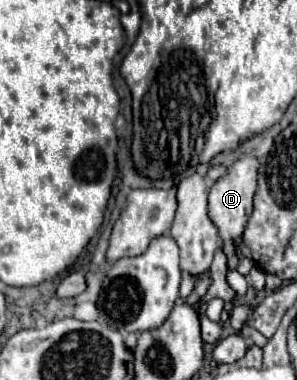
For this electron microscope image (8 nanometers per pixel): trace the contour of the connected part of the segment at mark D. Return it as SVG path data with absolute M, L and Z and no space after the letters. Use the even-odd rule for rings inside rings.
M242 157L228 169L226 177L218 179L212 185L208 195L208 215L222 239L222 251L228 257L230 271L238 269L238 261L240 261L238 251L242 249L242 233L248 225L248 217L252 211L252 197L256 191L256 173L258 173L258 161L254 157Z

